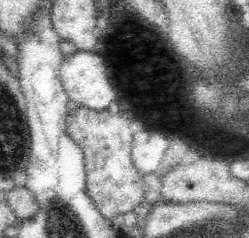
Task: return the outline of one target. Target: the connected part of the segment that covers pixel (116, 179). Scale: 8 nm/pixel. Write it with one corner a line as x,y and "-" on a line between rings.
78,107
67,117
67,136
82,147
86,173
86,191
99,209
101,216
113,217
133,212
145,202
141,172
137,172
131,160
134,133
130,121
122,113
111,114
108,109
97,111

